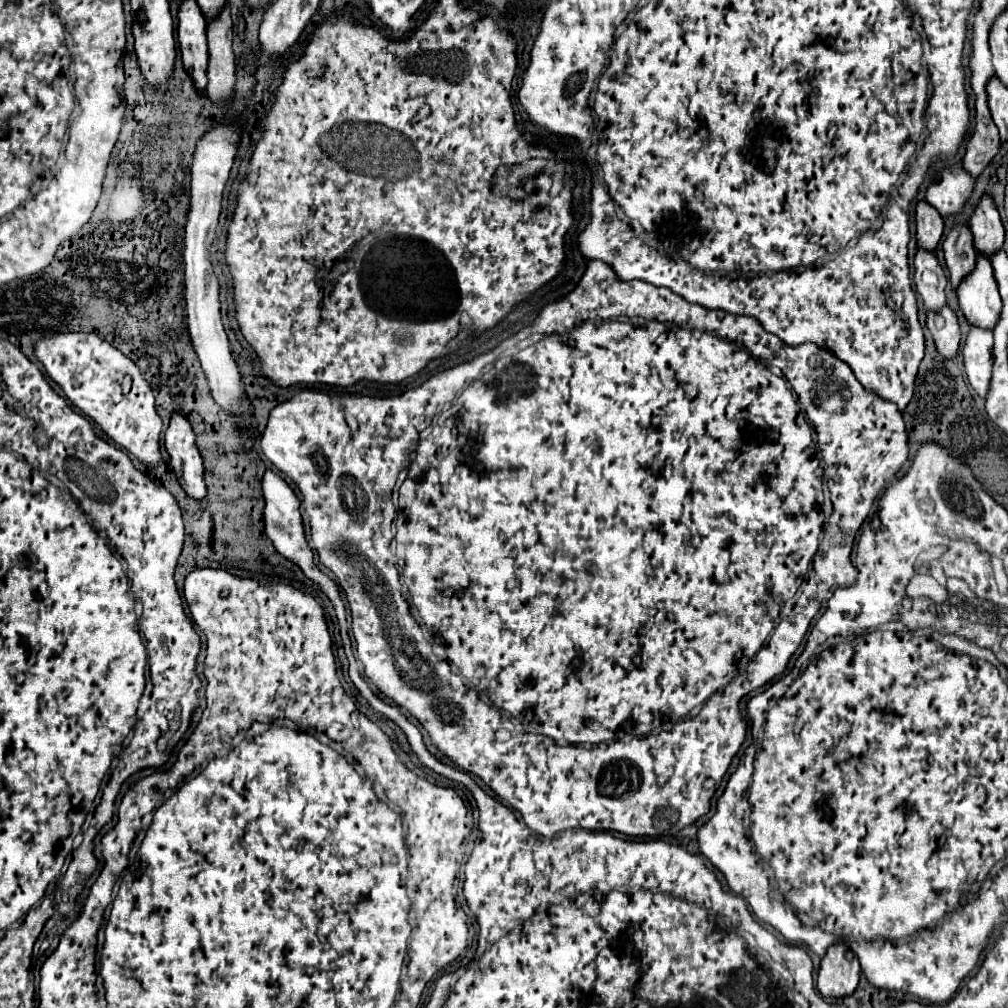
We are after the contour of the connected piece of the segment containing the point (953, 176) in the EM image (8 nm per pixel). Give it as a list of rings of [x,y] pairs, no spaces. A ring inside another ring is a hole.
[[[946,167],[938,183],[930,183],[926,191],[926,201],[936,207],[942,217],[958,215],[970,201],[974,189],[972,177],[960,167]]]

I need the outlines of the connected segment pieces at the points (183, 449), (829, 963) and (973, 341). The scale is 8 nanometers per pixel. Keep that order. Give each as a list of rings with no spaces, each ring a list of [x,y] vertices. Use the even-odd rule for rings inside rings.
[[[172,411],[170,425],[164,435],[164,447],[170,453],[170,469],[176,473],[184,491],[194,499],[202,499],[206,495],[202,455],[190,421],[178,411]]]
[[[830,945],[822,957],[816,987],[822,997],[846,997],[858,987],[860,963],[846,945]]]
[[[970,327],[966,345],[962,349],[964,365],[970,385],[976,393],[986,399],[986,391],[990,389],[990,371],[992,371],[992,331]]]

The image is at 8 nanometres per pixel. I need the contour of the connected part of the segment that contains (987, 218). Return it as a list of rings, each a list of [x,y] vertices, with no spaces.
[[[984,195],[980,205],[970,217],[970,231],[974,235],[974,247],[978,255],[992,257],[996,251],[1002,249],[1004,243],[1004,227],[1000,215],[994,207],[994,201]]]

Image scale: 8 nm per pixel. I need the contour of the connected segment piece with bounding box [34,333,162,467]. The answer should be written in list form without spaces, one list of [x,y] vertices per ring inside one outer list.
[[[58,333],[38,341],[34,353],[72,405],[90,417],[114,443],[130,451],[148,467],[162,463],[162,419],[154,407],[154,393],[132,359],[96,333]]]

